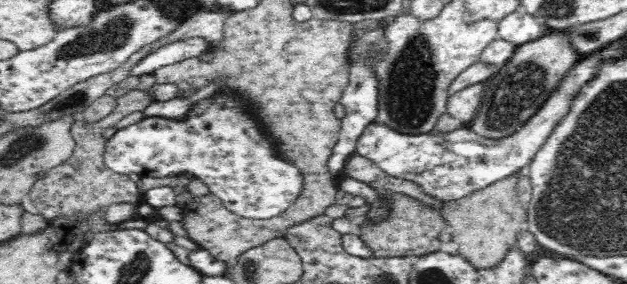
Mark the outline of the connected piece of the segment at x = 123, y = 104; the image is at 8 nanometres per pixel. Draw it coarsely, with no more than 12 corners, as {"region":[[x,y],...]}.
{"region":[[137,88],[103,120],[74,121],[73,154],[28,192],[38,214],[76,225],[137,183],[106,167],[104,133],[154,102]]}

